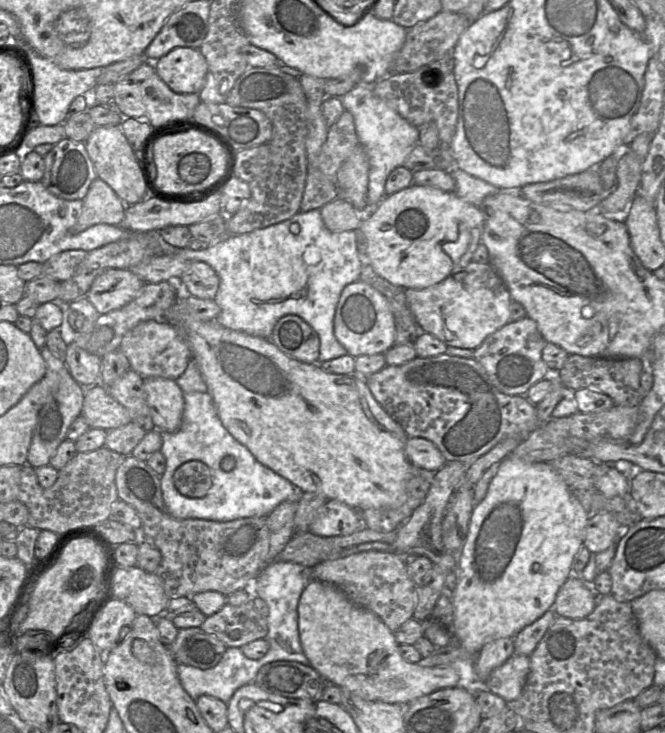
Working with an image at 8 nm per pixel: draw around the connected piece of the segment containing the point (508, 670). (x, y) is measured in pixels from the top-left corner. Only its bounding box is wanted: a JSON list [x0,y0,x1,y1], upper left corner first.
[485,654,530,705]

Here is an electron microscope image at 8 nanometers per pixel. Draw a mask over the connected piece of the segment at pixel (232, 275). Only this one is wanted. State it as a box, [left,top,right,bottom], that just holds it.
[159,209,363,364]

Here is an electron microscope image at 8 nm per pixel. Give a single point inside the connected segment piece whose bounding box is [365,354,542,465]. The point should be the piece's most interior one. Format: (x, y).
(449, 400)

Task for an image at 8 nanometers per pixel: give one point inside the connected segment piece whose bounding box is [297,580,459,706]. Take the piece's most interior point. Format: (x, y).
(348, 646)

